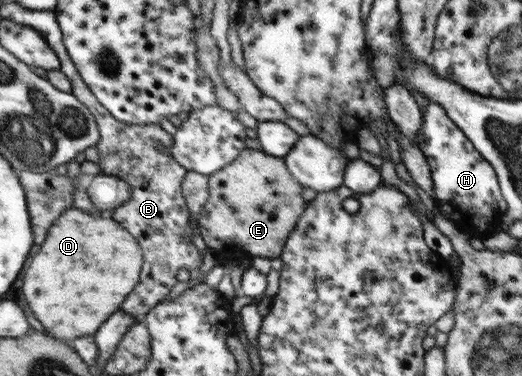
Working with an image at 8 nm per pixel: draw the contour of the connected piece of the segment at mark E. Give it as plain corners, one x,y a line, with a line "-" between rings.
243,148
231,163
208,175
207,201
202,205
197,219
206,247
213,251
222,264
253,257
278,258
286,237
305,207
300,194
303,187
299,187
299,184
281,159
269,154
263,155
261,149

